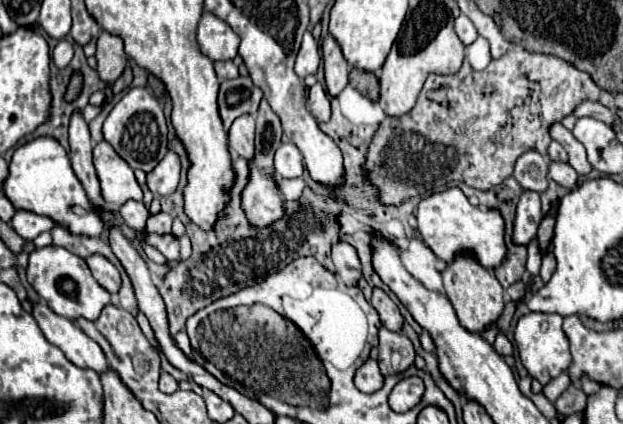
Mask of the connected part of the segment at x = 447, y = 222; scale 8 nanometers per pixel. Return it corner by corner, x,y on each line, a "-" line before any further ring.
450,188
424,198
416,208
418,232
430,250
444,262
450,262
458,250
474,252
484,268
498,268
508,254
504,242
504,218
498,208
478,208
468,202
460,188

